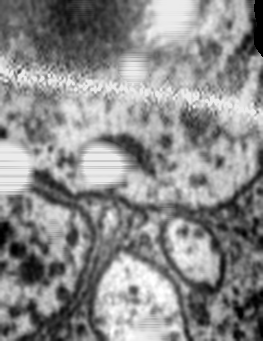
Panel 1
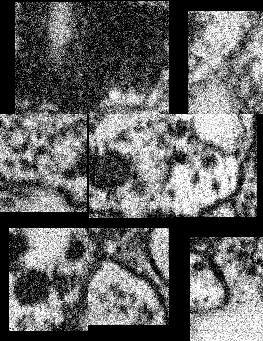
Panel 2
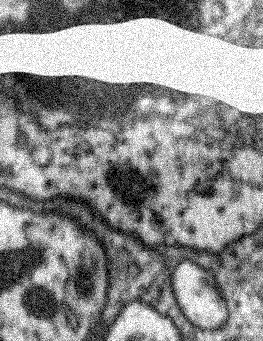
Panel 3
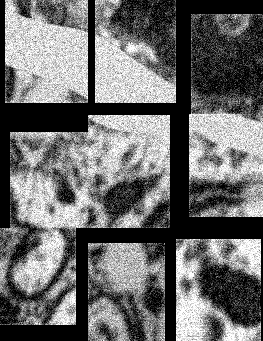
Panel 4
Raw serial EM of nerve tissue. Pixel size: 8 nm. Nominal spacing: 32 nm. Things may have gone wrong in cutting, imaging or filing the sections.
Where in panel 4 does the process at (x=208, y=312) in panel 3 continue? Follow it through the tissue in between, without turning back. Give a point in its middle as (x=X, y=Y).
(x=37, y=264)

